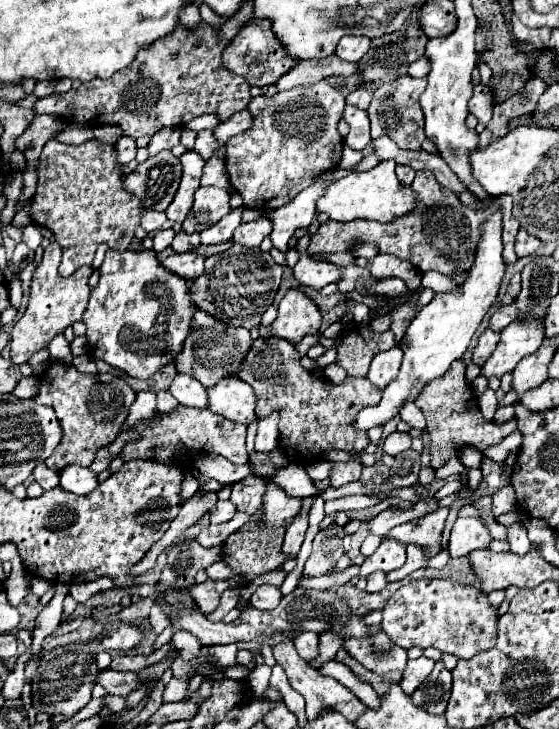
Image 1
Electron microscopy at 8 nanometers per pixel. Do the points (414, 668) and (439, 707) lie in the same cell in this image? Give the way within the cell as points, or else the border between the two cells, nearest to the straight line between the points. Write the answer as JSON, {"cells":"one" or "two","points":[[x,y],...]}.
{"cells":"two","points":[[411,697],[413,692],[421,685],[421,682],[431,674],[435,662]]}

